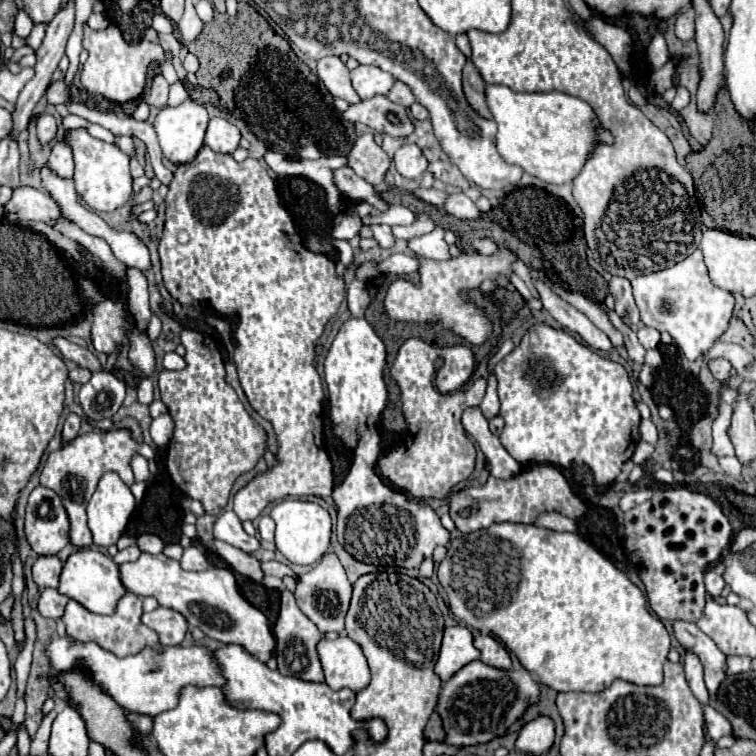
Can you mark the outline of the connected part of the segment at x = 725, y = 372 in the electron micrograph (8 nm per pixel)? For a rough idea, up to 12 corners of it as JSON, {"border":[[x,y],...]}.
{"border":[[723,358],[709,360],[709,370],[719,382],[731,376],[731,364]]}

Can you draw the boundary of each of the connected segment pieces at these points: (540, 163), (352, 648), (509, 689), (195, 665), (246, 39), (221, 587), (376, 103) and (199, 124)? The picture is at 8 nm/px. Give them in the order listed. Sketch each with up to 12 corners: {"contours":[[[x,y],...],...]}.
{"contours":[[[487,86],[497,150],[569,184],[597,144],[591,106],[563,92]],[[347,636],[317,644],[331,690],[363,690],[371,676],[357,642]],[[463,666],[439,694],[445,744],[501,736],[537,698],[525,668]],[[53,638],[51,668],[85,666],[119,706],[173,710],[185,686],[225,682],[213,650],[145,648],[117,658]],[[251,4],[189,44],[257,138],[345,156],[321,80]],[[165,554],[119,564],[123,586],[267,662],[275,638],[227,568]],[[387,96],[351,104],[343,116],[389,136],[413,130]],[[191,98],[159,110],[163,156],[191,162],[203,146],[205,106]]]}

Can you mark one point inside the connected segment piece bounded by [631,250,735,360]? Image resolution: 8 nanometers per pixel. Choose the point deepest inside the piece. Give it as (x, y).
(681, 300)

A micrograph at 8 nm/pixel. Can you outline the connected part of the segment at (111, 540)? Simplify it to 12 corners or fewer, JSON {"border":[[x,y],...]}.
{"border":[[115,472],[87,504],[93,544],[125,532],[135,498]]}

